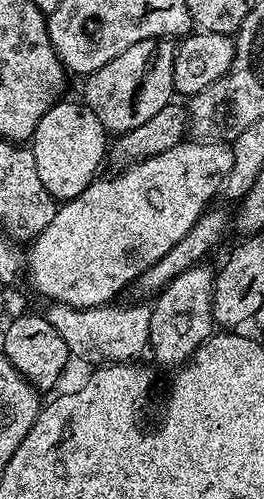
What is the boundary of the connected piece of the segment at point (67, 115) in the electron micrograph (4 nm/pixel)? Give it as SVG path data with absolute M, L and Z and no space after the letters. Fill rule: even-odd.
M60 99L43 115L29 141L37 175L56 202L77 199L100 175L103 156L105 160L109 152L109 134L101 126L101 118L87 103L67 99Z

